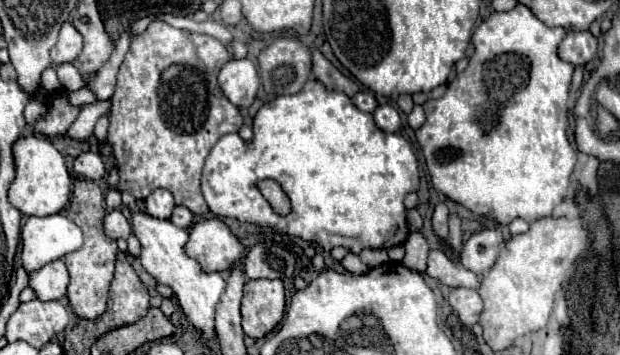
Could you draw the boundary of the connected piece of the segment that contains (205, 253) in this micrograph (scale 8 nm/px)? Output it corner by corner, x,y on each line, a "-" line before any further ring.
205,219
191,227
185,251
203,271
225,271
243,255
243,245
225,223
219,219

